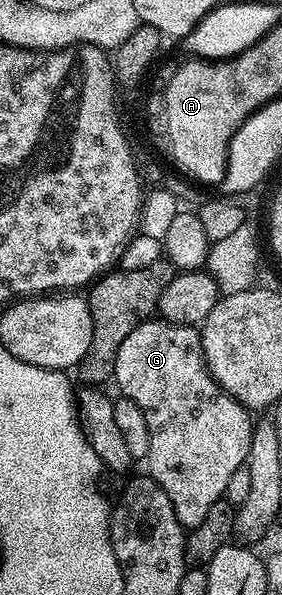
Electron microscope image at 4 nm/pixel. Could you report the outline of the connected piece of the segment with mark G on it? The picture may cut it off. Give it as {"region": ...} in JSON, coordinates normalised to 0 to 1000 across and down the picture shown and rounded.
{"region":[[[532,538],[493,546],[436,571],[422,598],[408,598],[397,640],[415,642],[426,661],[457,669],[507,692],[528,728],[525,802],[546,803],[606,834],[621,867],[645,884],[681,887],[734,869],[748,847],[798,837],[805,807],[819,793],[872,782],[901,704],[865,679],[837,676],[784,654],[727,608],[713,556],[691,548],[652,548],[621,538]]]}

